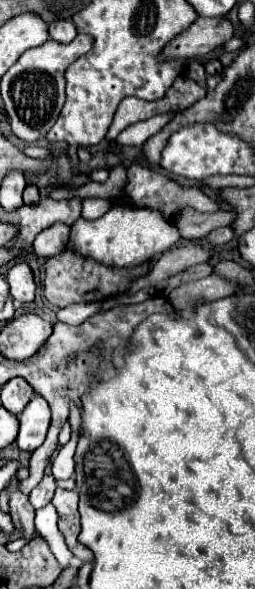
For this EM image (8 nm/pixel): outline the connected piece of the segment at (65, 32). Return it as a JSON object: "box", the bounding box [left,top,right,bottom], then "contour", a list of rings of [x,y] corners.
{"box":[49,21,77,43],"contour":[[[53,21],[49,25],[49,35],[57,43],[71,43],[77,37],[77,31],[71,21]]]}

